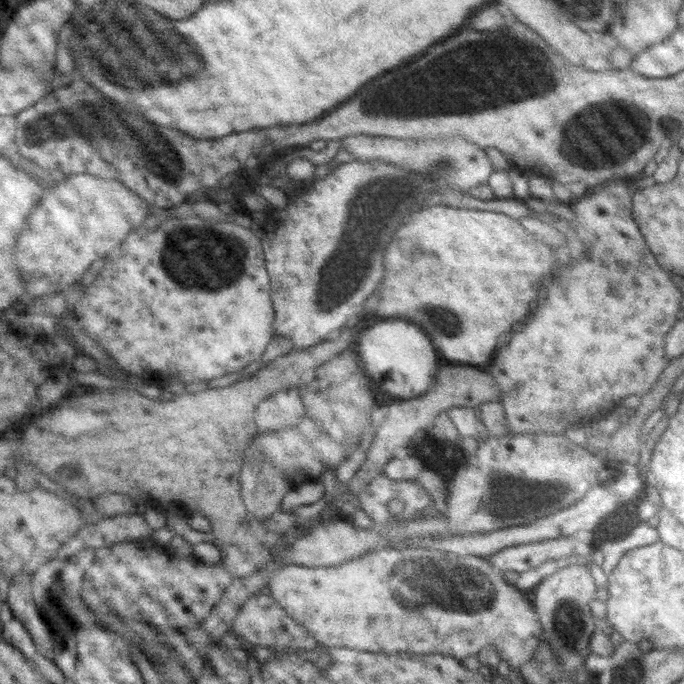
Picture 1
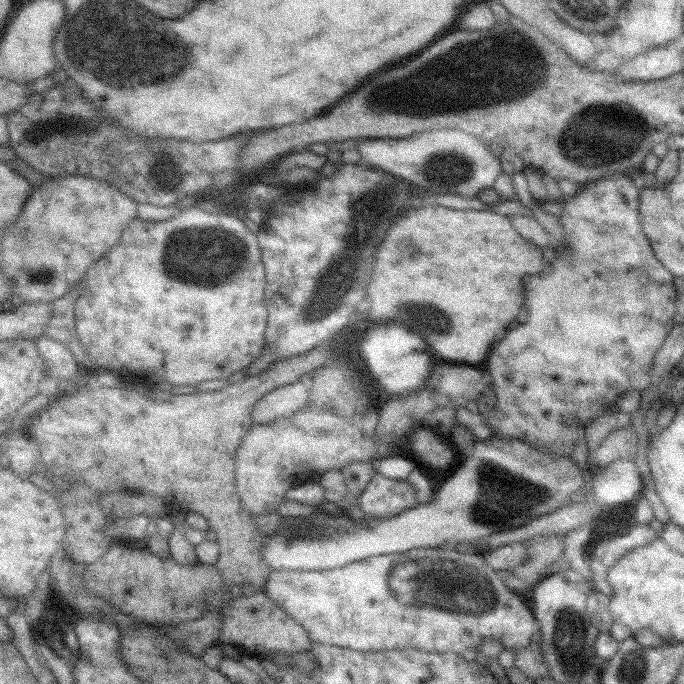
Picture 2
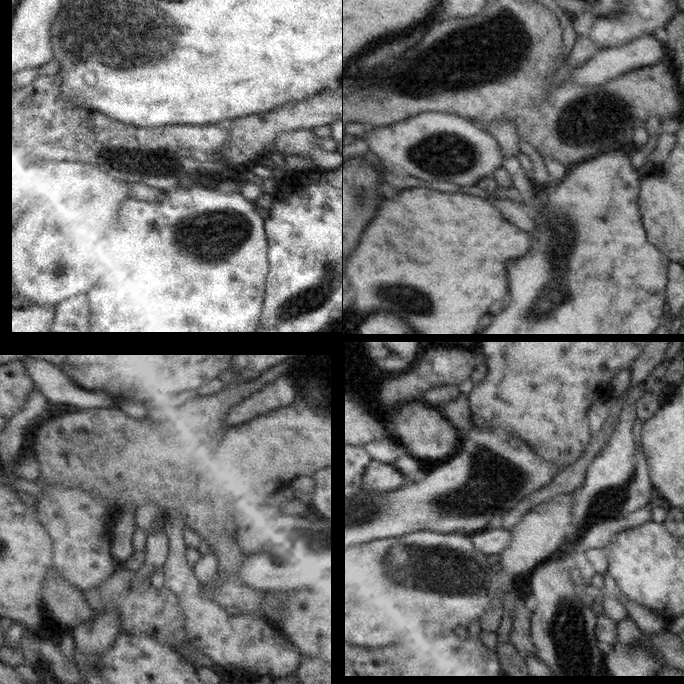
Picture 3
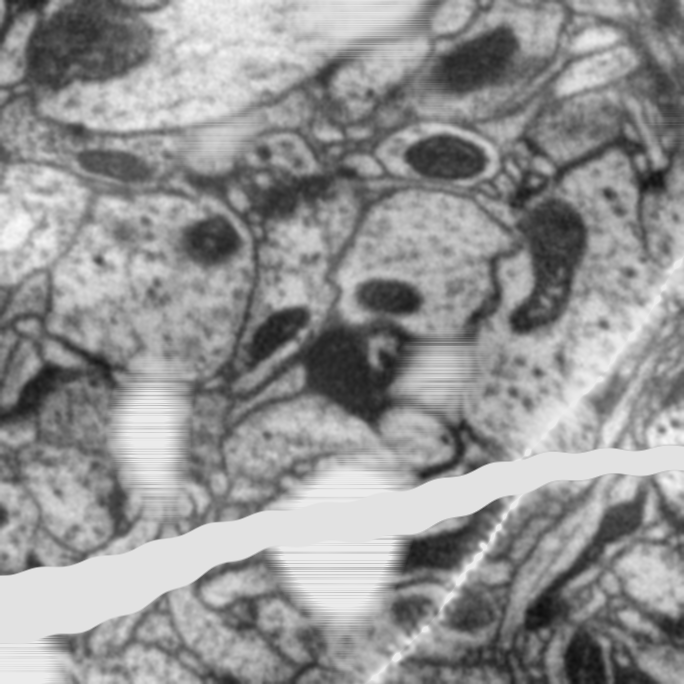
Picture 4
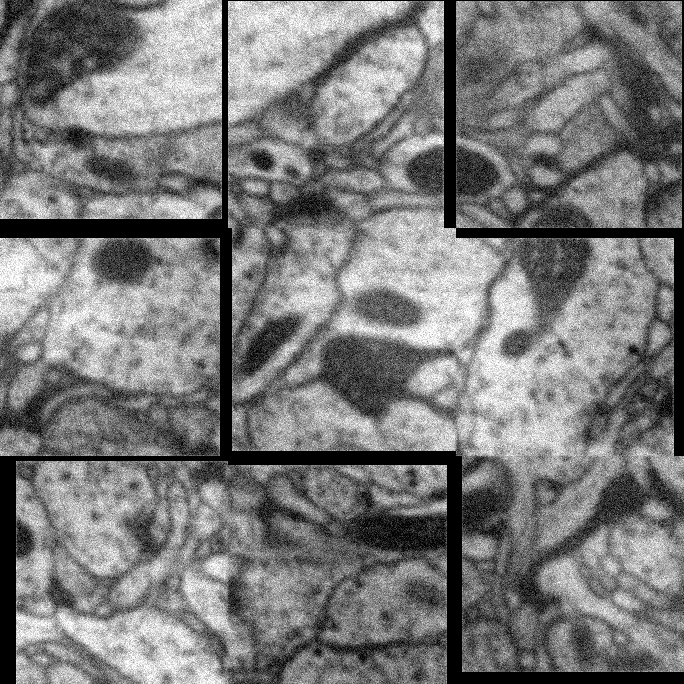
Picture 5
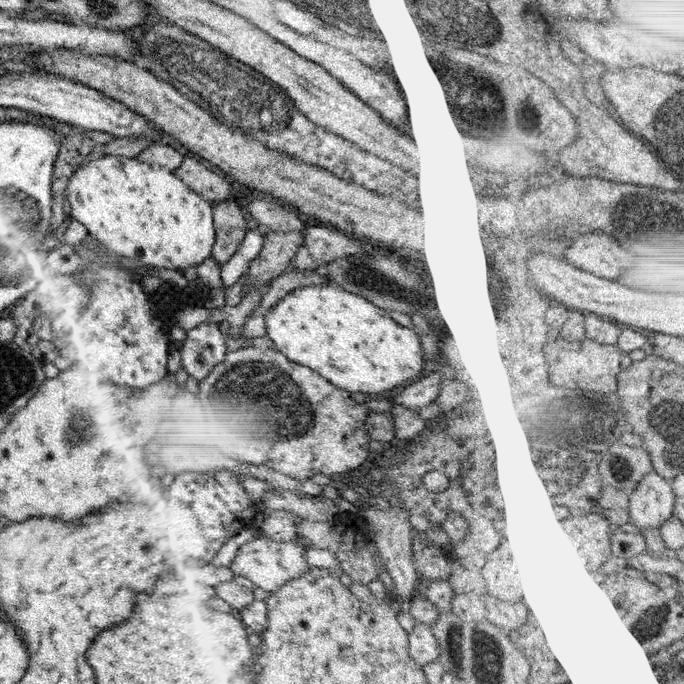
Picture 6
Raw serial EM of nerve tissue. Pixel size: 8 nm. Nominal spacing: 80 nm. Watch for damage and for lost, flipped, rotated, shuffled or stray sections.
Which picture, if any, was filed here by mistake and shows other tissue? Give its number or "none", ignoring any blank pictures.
6

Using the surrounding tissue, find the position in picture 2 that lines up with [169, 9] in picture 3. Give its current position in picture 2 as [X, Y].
[164, 27]

